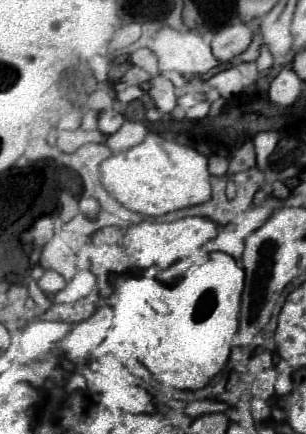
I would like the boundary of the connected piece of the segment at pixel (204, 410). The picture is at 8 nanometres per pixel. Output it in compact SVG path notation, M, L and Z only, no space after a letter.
M197 400L185 406L185 414L191 418L211 414L211 412L229 412L229 406L225 402L213 402L213 400Z

